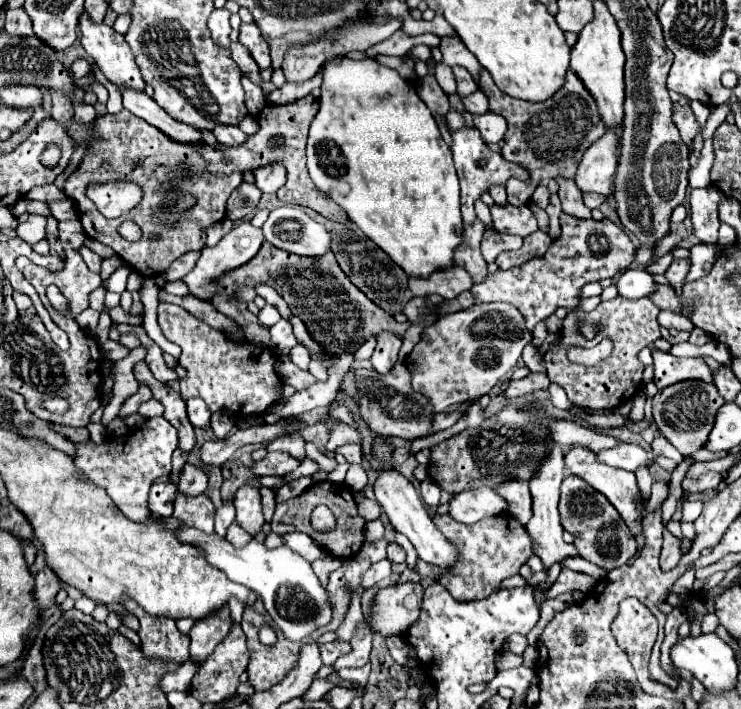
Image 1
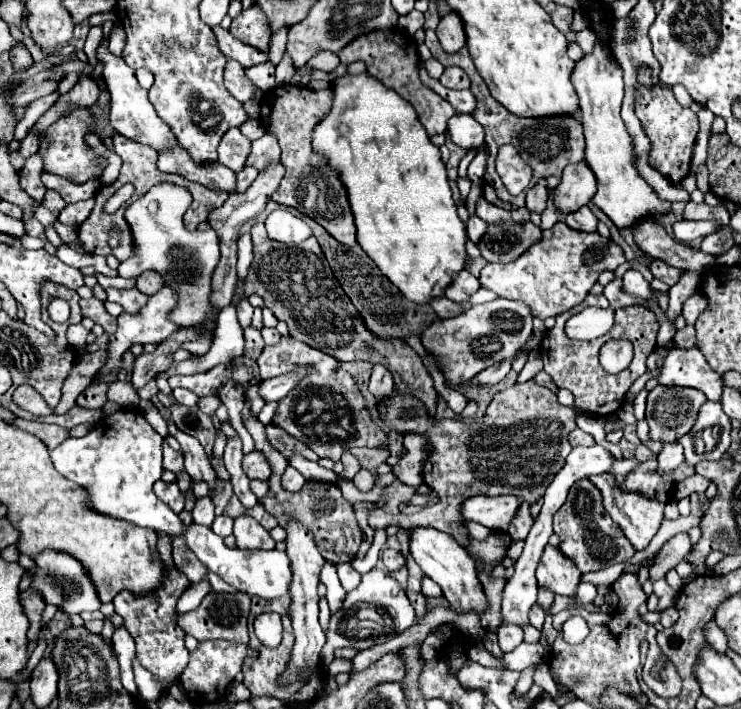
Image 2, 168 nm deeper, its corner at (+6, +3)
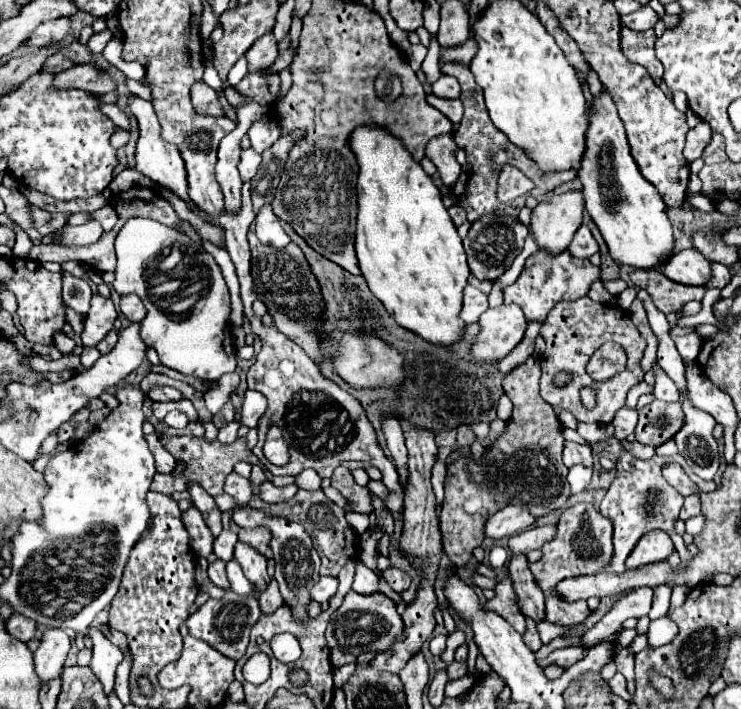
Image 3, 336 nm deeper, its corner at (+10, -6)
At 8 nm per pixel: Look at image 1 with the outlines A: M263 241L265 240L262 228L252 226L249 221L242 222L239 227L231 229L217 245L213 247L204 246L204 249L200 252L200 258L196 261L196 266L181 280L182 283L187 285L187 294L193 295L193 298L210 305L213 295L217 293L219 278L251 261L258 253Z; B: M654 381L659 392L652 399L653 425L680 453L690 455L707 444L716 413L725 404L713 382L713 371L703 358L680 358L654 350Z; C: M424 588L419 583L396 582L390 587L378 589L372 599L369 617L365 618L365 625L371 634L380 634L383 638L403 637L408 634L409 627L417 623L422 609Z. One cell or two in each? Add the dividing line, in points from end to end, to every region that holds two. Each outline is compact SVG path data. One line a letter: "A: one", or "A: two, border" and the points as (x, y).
A: one
B: two, border (713, 383), (698, 379), (681, 380), (659, 390)
C: one

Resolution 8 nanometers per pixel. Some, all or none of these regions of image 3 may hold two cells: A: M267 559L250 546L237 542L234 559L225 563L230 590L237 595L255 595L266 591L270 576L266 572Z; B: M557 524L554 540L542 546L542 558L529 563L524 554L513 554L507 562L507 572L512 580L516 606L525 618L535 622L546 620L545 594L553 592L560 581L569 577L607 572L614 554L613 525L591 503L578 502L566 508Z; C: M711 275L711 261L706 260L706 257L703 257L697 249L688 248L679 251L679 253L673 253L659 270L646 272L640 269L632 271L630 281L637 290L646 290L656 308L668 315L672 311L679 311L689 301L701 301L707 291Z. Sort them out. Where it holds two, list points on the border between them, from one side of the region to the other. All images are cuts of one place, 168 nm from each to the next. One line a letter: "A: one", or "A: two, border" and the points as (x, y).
A: two, border (234, 558), (244, 576), (257, 594)
B: two, border (529, 563), (528, 568), (532, 574), (533, 581), (545, 593)
C: two, border (660, 269), (671, 280), (676, 282), (692, 286), (707, 286)

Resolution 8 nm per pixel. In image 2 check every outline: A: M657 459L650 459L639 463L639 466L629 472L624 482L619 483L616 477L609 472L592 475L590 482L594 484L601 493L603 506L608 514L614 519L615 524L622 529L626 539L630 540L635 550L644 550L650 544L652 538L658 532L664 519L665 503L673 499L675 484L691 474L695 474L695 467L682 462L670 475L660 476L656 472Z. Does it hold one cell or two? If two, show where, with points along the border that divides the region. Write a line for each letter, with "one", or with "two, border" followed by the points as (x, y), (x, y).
A: two, border (621, 483), (620, 485), (623, 488), (640, 491), (664, 503)

